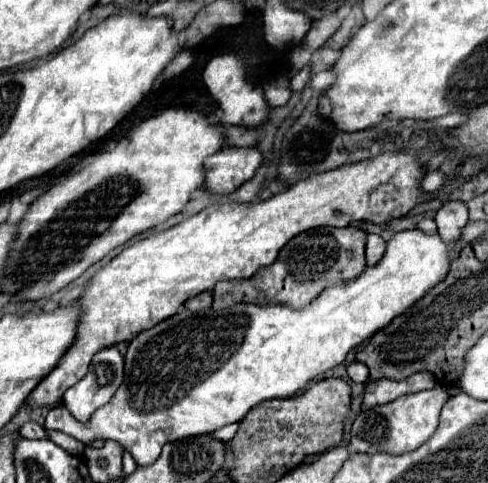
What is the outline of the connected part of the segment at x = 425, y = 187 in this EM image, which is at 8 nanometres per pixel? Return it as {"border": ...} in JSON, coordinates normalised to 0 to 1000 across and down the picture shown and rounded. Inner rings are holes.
{"border":[[[887,354],[887,358],[875,358],[871,366],[867,366],[867,375],[859,379],[859,387],[863,387],[863,395],[867,400],[887,400],[895,387],[904,387],[912,379],[912,366],[900,358],[900,354]]]}

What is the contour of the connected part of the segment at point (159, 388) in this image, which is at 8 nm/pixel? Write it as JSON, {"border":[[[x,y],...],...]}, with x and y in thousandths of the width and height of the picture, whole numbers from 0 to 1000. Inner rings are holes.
{"border":[[[842,474],[842,478],[822,478],[822,482],[809,482],[797,503],[793,503],[793,520],[785,528],[785,536],[768,549],[768,553],[752,553],[727,582],[719,586],[703,586],[703,590],[686,590],[686,594],[670,594],[633,636],[617,640],[617,644],[600,644],[596,636],[588,631],[523,631],[523,627],[486,627],[469,640],[457,640],[457,644],[441,644],[441,640],[420,640],[420,644],[408,644],[408,648],[391,648],[383,644],[379,636],[371,636],[355,656],[330,665],[326,673],[285,689],[285,698],[277,698],[268,710],[264,710],[264,723],[256,731],[256,789],[252,797],[240,805],[240,814],[232,818],[232,826],[211,839],[207,847],[199,847],[191,855],[191,867],[174,880],[158,880],[158,892],[154,892],[154,905],[170,917],[186,917],[191,909],[232,909],[232,913],[244,913],[252,921],[252,930],[260,930],[273,950],[281,954],[281,963],[309,963],[322,954],[326,938],[330,938],[330,925],[346,913],[367,913],[367,909],[379,909],[379,905],[395,905],[395,901],[412,901],[412,896],[436,896],[469,876],[482,876],[482,872],[494,872],[506,851],[523,839],[531,839],[535,830],[547,830],[547,826],[584,826],[584,822],[600,822],[613,805],[621,805],[637,785],[645,785],[650,776],[691,760],[695,752],[707,747],[711,731],[740,714],[748,702],[756,702],[764,689],[773,689],[781,677],[789,677],[789,669],[797,669],[801,660],[809,660],[814,652],[822,652],[830,640],[838,640],[855,619],[863,619],[887,590],[895,590],[900,582],[912,578],[916,561],[920,561],[920,520],[936,507],[941,499],[932,503],[912,503],[904,499],[900,487],[871,487],[867,478],[859,474]]]}

